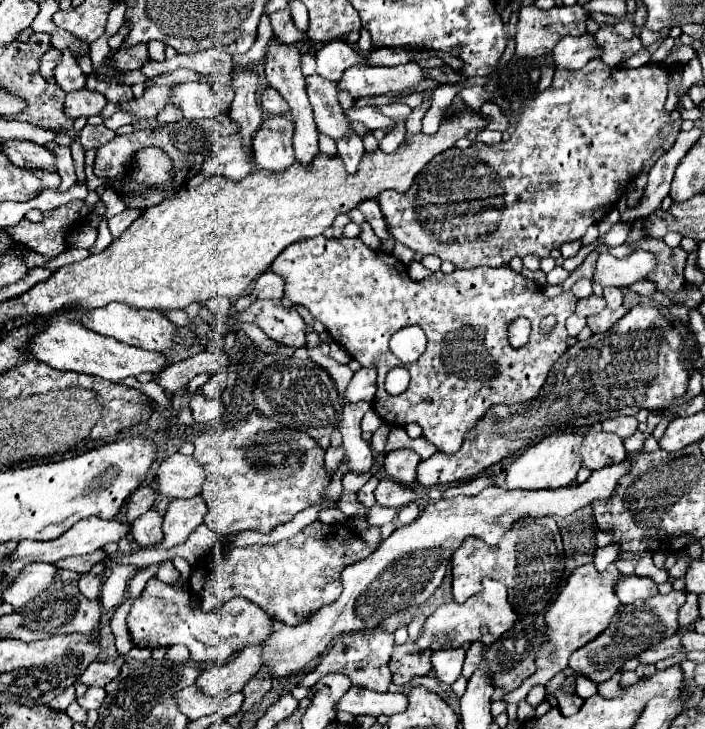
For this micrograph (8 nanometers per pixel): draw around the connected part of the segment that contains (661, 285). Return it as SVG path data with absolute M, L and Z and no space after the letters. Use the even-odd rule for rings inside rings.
M640 237L632 249L634 251L644 249L644 251L654 255L656 267L646 279L652 281L654 285L658 285L656 287L658 291L662 291L662 293L678 293L686 285L684 265L686 265L688 253L682 247L672 249L662 239Z

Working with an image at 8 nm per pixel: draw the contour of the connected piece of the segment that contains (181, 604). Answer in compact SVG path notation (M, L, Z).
M156 577L146 583L142 595L132 603L126 617L134 645L156 649L182 643L190 649L190 659L194 663L224 663L246 645L264 643L272 635L274 623L276 619L272 615L244 597L234 597L210 613L200 609L194 611L188 605L188 589L162 583Z

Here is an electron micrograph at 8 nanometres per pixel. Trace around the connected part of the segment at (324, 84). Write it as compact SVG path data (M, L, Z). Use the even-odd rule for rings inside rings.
M310 75L306 77L306 89L314 109L318 131L332 139L348 137L348 133L352 133L352 125L338 103L336 83L318 75Z

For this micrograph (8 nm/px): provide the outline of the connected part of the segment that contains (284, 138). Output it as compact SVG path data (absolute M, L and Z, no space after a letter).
M274 115L262 121L254 135L256 165L268 171L284 171L294 163L294 123L284 115Z

